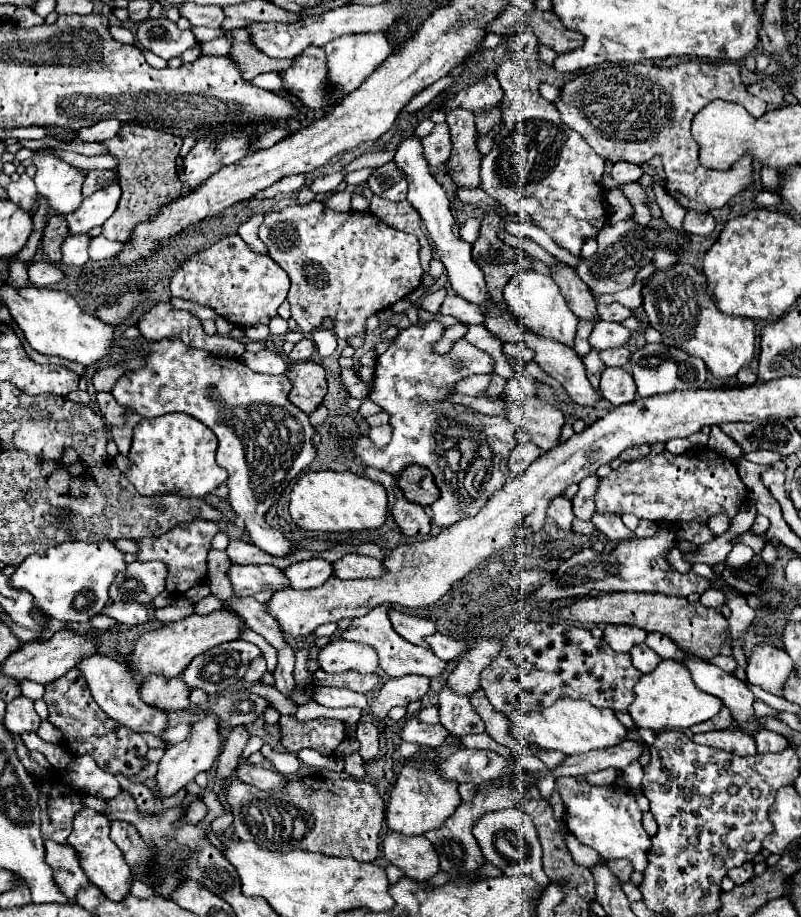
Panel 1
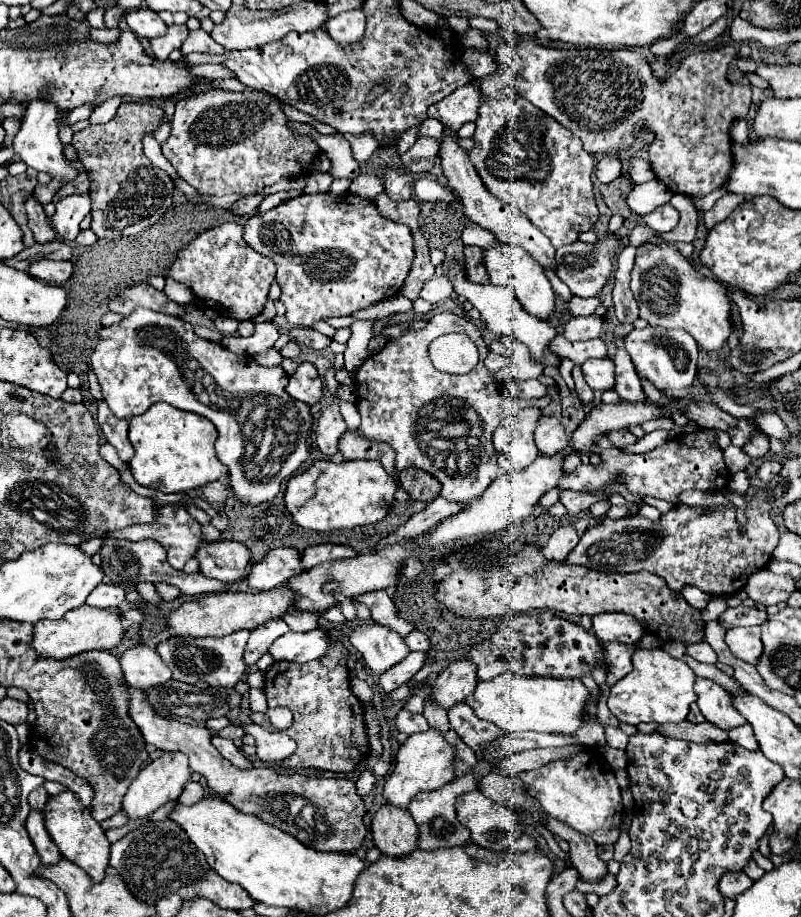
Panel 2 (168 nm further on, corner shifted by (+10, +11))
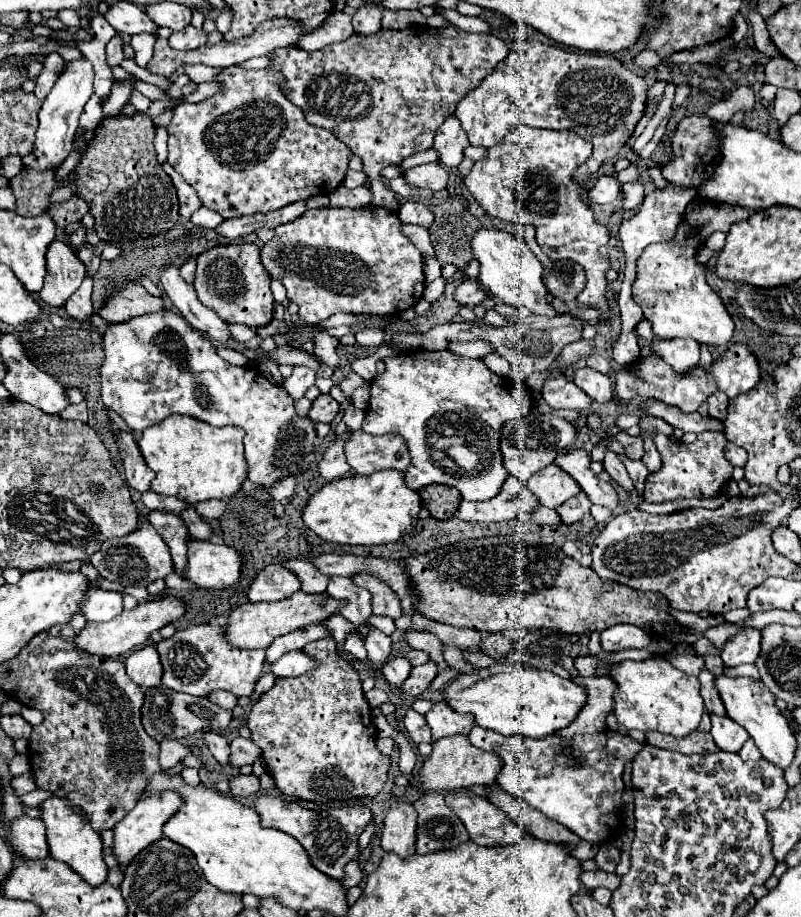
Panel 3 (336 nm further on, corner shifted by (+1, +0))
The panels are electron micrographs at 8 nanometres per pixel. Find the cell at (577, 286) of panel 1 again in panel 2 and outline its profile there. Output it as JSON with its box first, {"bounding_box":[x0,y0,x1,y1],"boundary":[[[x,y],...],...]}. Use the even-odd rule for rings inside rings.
{"bounding_box":[440,136,554,270],"boundary":[[[442,136],[442,142],[440,142],[440,162],[442,162],[444,174],[446,174],[448,182],[450,182],[450,186],[458,192],[458,196],[460,196],[460,200],[464,204],[466,218],[470,222],[482,226],[484,230],[490,230],[502,242],[520,244],[530,256],[534,256],[534,260],[540,266],[550,266],[554,270],[554,246],[550,244],[550,240],[546,240],[546,236],[542,232],[538,232],[538,228],[534,228],[534,224],[530,224],[530,220],[526,218],[524,212],[520,212],[518,208],[512,208],[510,204],[500,202],[498,198],[494,198],[486,190],[486,186],[482,184],[476,168],[468,160],[468,154],[458,146],[458,136],[454,136],[454,138],[456,140],[450,142],[450,140],[446,140],[446,136]]]}

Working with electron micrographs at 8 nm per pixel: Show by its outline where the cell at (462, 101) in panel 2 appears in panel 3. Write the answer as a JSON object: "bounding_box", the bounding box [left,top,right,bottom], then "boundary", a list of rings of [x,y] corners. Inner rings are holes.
{"bounding_box":[433,115,469,167],"boundary":[[[455,115],[447,117],[443,125],[437,129],[433,149],[439,153],[441,163],[447,167],[457,167],[463,161],[463,149],[469,145],[467,133],[461,129],[459,119]]]}

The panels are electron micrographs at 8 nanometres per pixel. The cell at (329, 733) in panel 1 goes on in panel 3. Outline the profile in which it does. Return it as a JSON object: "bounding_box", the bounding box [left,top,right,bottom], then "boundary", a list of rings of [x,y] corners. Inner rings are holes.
{"bounding_box":[247,635,389,803],"boundary":[[[331,635],[307,643],[303,651],[317,659],[317,669],[295,678],[276,678],[273,689],[260,696],[247,717],[251,741],[261,747],[267,771],[283,795],[317,803],[345,803],[353,797],[375,797],[387,781],[389,757],[375,747],[377,729],[373,725],[371,707],[361,689],[359,673],[339,655],[337,643]]]}

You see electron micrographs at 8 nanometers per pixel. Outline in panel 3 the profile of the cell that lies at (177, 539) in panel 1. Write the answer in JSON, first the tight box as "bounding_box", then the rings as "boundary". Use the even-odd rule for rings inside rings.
{"bounding_box":[147,511,189,577],"boundary":[[[151,511],[147,515],[147,521],[157,529],[157,533],[169,545],[173,557],[173,569],[179,577],[183,577],[183,571],[187,567],[187,539],[189,539],[185,521],[169,511]]]}

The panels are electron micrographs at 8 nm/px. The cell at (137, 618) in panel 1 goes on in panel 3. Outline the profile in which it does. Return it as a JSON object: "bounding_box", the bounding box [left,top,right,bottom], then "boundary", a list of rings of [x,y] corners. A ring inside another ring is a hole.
{"bounding_box":[81,587,123,621],"boundary":[[[93,587],[81,613],[87,621],[111,621],[121,611],[123,611],[123,593]]]}

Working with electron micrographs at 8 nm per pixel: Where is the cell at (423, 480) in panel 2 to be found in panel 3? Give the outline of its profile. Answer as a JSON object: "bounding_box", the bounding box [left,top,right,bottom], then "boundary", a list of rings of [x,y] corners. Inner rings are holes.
{"bounding_box":[301,471,461,545],"boundary":[[[375,471],[365,477],[353,475],[325,483],[317,493],[309,497],[301,517],[303,523],[325,541],[347,545],[381,545],[393,543],[401,535],[413,531],[421,507],[425,507],[435,519],[451,519],[459,503],[461,495],[453,487],[427,485],[419,491],[413,491],[405,485],[403,473]]]}

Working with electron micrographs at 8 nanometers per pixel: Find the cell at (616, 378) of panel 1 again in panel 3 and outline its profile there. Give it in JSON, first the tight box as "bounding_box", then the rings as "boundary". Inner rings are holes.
{"bounding_box":[573,367,615,403],"boundary":[[[579,367],[573,375],[573,381],[575,385],[585,391],[593,401],[599,401],[599,403],[607,403],[615,397],[615,389],[613,389],[613,383],[609,379],[609,375],[603,375],[595,369],[589,369],[589,367]]]}

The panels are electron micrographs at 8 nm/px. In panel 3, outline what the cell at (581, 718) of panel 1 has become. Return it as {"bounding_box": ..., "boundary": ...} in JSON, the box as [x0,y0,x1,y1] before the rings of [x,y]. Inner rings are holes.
{"bounding_box":[443,665,587,739],"boundary":[[[491,665],[477,675],[459,675],[443,693],[445,701],[459,713],[471,713],[479,727],[497,731],[501,735],[525,735],[533,739],[543,739],[547,735],[555,735],[559,729],[567,727],[575,721],[575,715],[587,703],[587,687],[573,683],[571,679],[563,679],[551,671],[541,671],[531,665]]]}

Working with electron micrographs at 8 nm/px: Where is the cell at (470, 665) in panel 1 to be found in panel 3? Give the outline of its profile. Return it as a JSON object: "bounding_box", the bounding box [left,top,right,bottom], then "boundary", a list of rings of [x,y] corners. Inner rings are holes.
{"bounding_box":[425,701,475,739],"boundary":[[[439,701],[433,705],[433,709],[425,715],[427,725],[433,733],[433,739],[441,739],[441,737],[449,737],[449,735],[469,735],[469,731],[475,727],[475,721],[471,719],[471,715],[459,715],[457,711],[451,711],[451,707],[447,707],[447,703]]]}

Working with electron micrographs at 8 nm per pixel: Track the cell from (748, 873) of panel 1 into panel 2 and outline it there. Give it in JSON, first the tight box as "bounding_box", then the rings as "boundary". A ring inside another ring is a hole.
{"bounding_box":[720,872,752,900],"boundary":[[[726,872],[720,880],[720,892],[724,898],[734,900],[740,892],[752,886],[752,880],[744,872]]]}

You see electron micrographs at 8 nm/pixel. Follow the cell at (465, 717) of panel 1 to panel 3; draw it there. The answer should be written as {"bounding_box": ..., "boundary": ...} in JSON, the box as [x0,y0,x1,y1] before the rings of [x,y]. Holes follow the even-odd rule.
{"bounding_box":[467,727,643,845],"boundary":[[[473,727],[467,739],[479,749],[499,755],[503,769],[497,775],[497,783],[503,791],[521,797],[549,819],[577,833],[583,841],[603,845],[623,833],[621,795],[625,785],[621,773],[625,763],[633,761],[643,745],[629,735],[611,733],[609,729],[599,734],[577,734],[571,745],[563,745],[563,739],[557,735],[547,739],[519,737],[519,741],[507,743],[509,739],[495,731]]]}

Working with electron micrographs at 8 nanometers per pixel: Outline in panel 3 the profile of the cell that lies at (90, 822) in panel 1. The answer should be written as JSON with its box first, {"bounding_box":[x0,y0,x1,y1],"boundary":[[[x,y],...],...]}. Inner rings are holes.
{"bounding_box":[41,797,107,887],"boundary":[[[51,797],[41,803],[41,819],[47,827],[47,845],[53,859],[67,863],[75,873],[79,873],[89,885],[99,887],[103,881],[107,881],[107,865],[103,859],[103,839],[93,827],[87,823],[85,815],[79,811],[79,807],[67,803],[67,799]]]}

